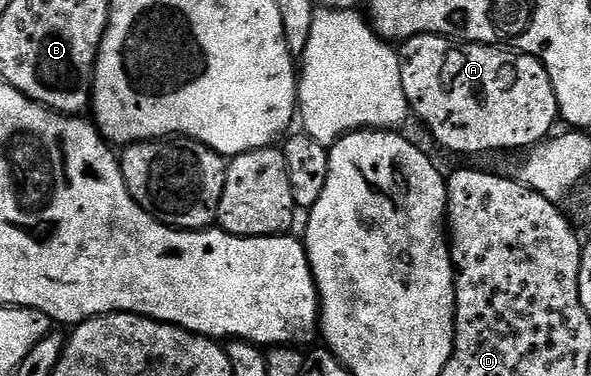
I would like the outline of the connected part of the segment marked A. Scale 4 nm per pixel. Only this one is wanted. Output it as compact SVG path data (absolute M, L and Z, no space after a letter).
M420 34L405 39L399 57L403 92L409 101L412 117L418 118L429 129L430 136L453 154L485 154L488 150L524 151L546 141L554 133L553 125L558 125L557 97L551 76L547 76L541 61L530 54L500 46L462 44L451 38L440 38L437 34Z

